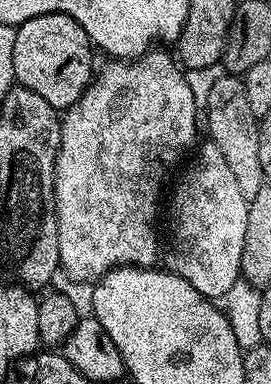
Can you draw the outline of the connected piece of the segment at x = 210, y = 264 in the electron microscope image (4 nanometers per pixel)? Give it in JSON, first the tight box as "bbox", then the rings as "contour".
{"bbox":[166,158,248,298],"contour":[[[221,158],[195,164],[179,180],[171,196],[171,249],[166,249],[166,267],[176,272],[193,290],[208,298],[221,298],[241,278],[241,250],[245,250],[248,200],[241,194],[229,166]]]}

